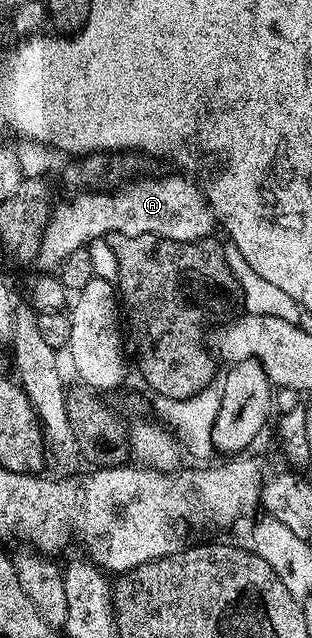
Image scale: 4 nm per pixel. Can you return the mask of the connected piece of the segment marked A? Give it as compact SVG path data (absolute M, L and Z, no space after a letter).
M164 174L159 178L136 178L124 184L119 196L99 196L96 191L84 190L65 204L53 207L48 225L42 234L38 255L41 269L56 270L74 250L87 246L92 240L107 238L111 232L127 236L161 236L164 240L190 242L211 237L218 221L203 192L191 179L180 174Z

